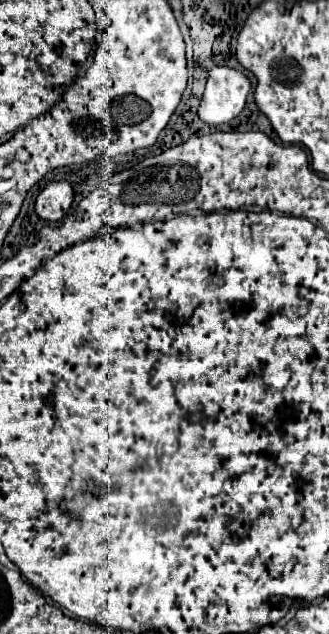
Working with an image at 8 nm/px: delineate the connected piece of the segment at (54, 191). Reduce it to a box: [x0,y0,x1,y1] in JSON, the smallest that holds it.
[36,181,72,223]

